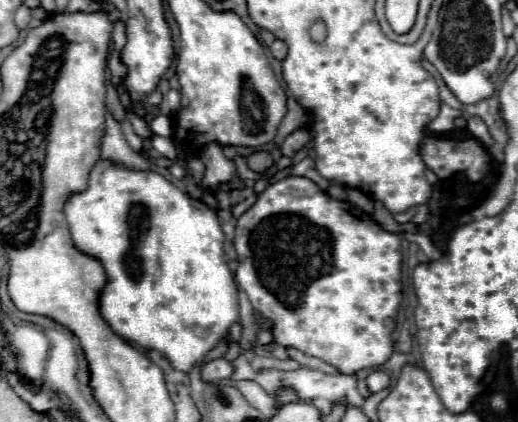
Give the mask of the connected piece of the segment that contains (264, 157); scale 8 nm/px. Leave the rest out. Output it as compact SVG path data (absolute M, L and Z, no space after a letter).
M257 151L247 157L247 167L257 173L265 173L269 167L273 167L273 159L267 151Z

